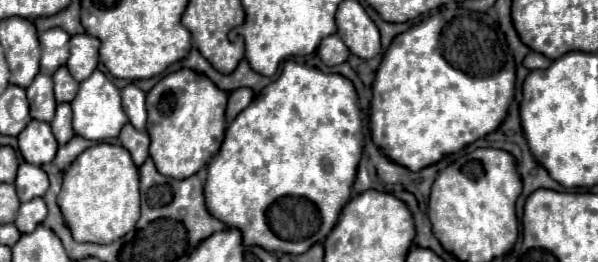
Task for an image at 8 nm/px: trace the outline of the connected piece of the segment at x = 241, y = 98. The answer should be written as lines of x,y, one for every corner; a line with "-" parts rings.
238,88
228,94
228,106
226,106
226,122
232,124
232,120
252,102
254,92
250,88

